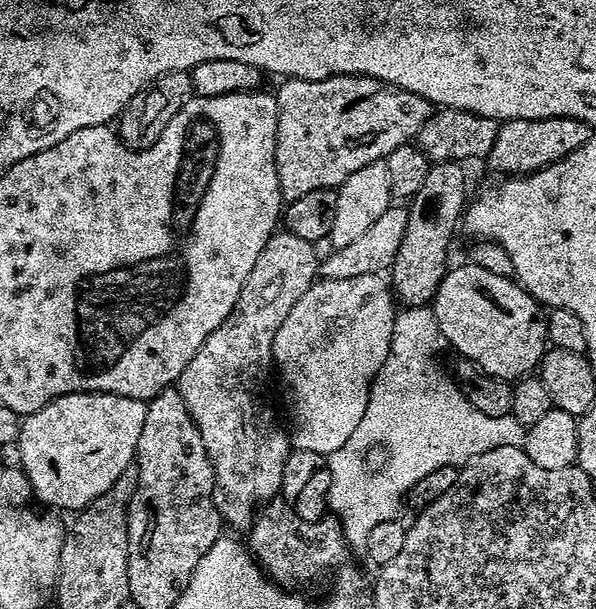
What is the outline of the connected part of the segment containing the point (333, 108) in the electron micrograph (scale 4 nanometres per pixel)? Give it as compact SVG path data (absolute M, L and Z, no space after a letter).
M327 76L326 78L322 78L321 80L293 80L291 78L285 79L283 81L284 84L280 89L275 89L274 95L276 97L276 105L278 106L278 134L276 135L276 165L278 166L278 186L280 187L280 195L283 197L285 201L297 200L298 198L302 198L302 194L310 194L310 190L322 190L323 188L335 188L339 189L339 186L342 182L346 182L346 178L350 178L350 174L354 174L354 170L362 170L362 166L370 166L370 162L378 162L379 160L383 160L384 157L390 154L390 150L398 150L398 146L402 146L403 144L415 141L417 137L420 135L420 131L422 130L422 126L426 126L426 122L433 114L434 105L427 100L426 98L422 98L418 94L414 94L410 90L402 90L397 84L387 84L386 82L382 82L378 78L370 78L369 76Z

